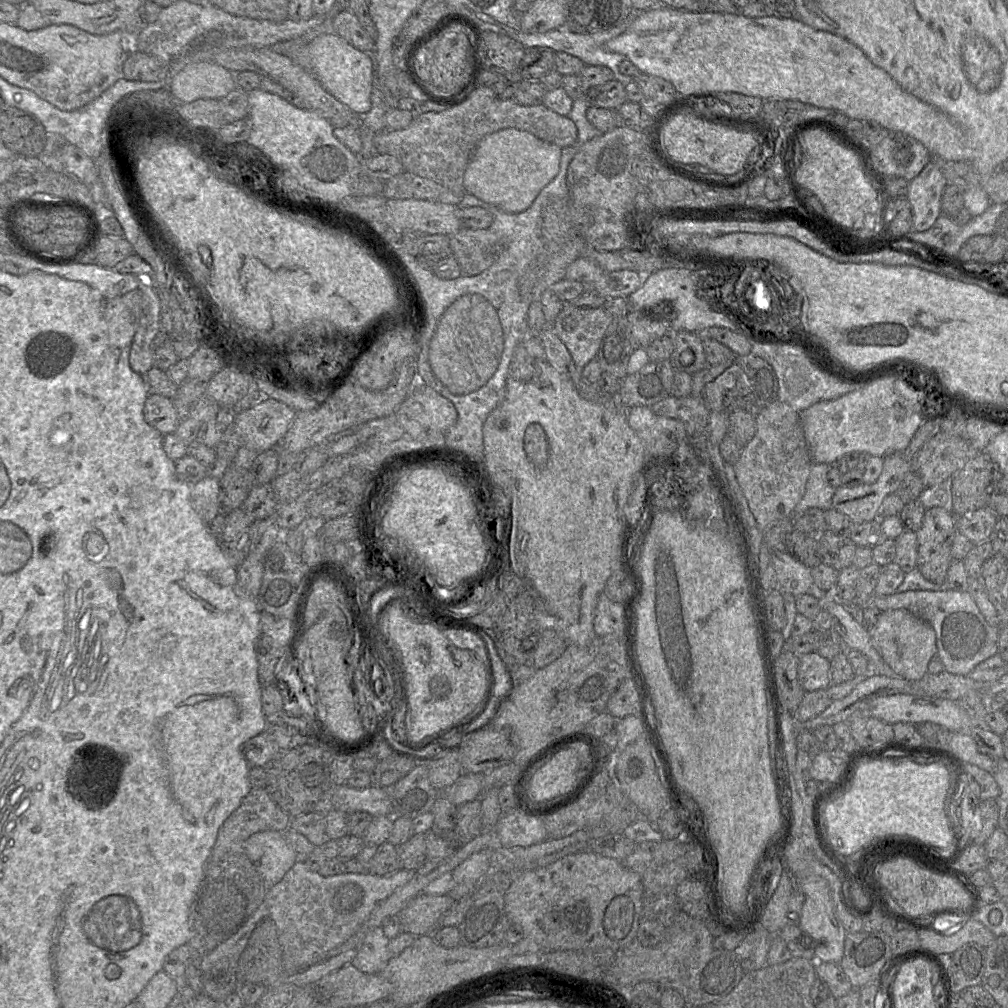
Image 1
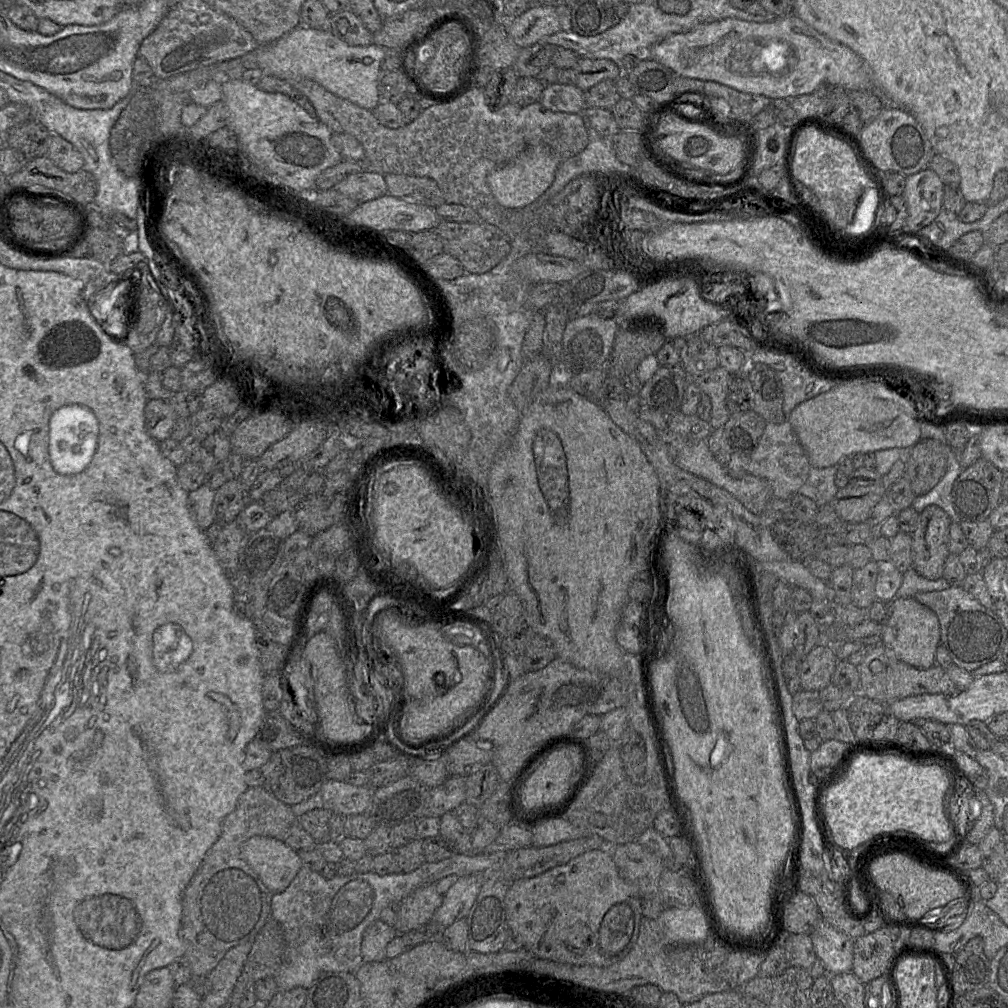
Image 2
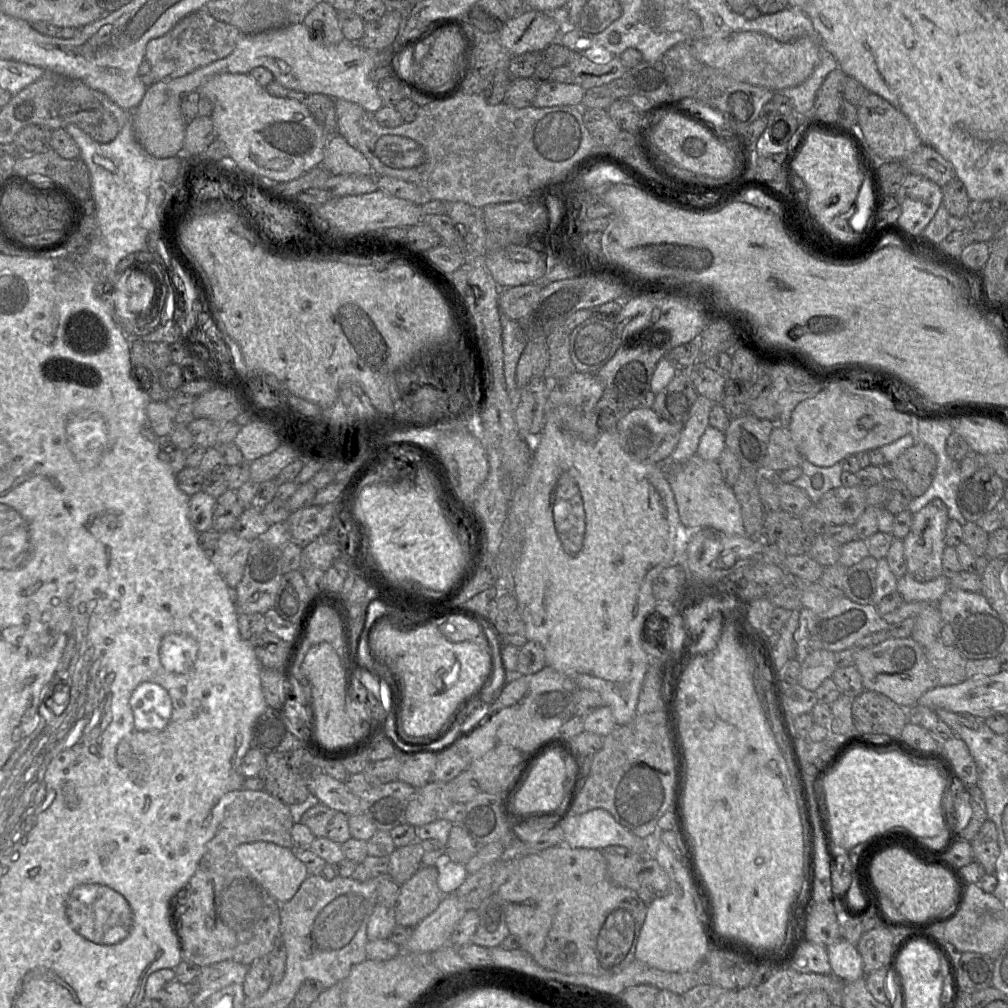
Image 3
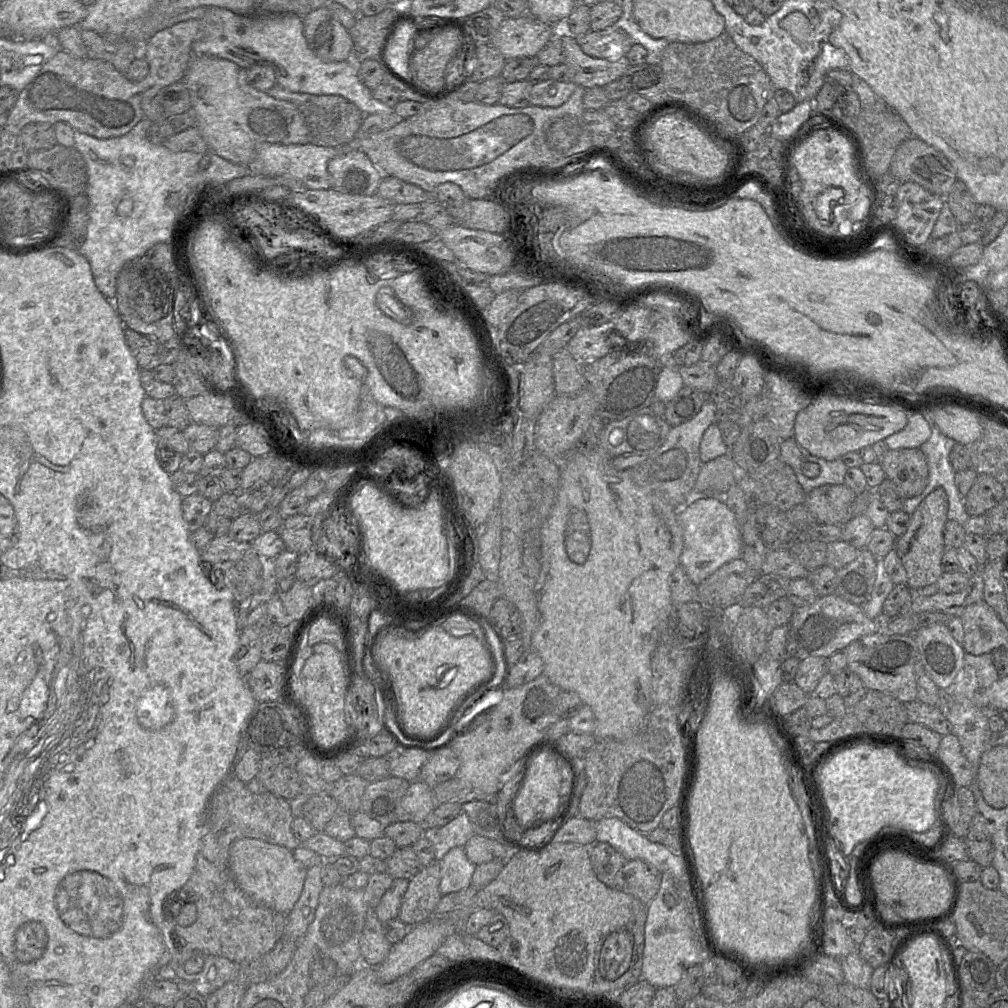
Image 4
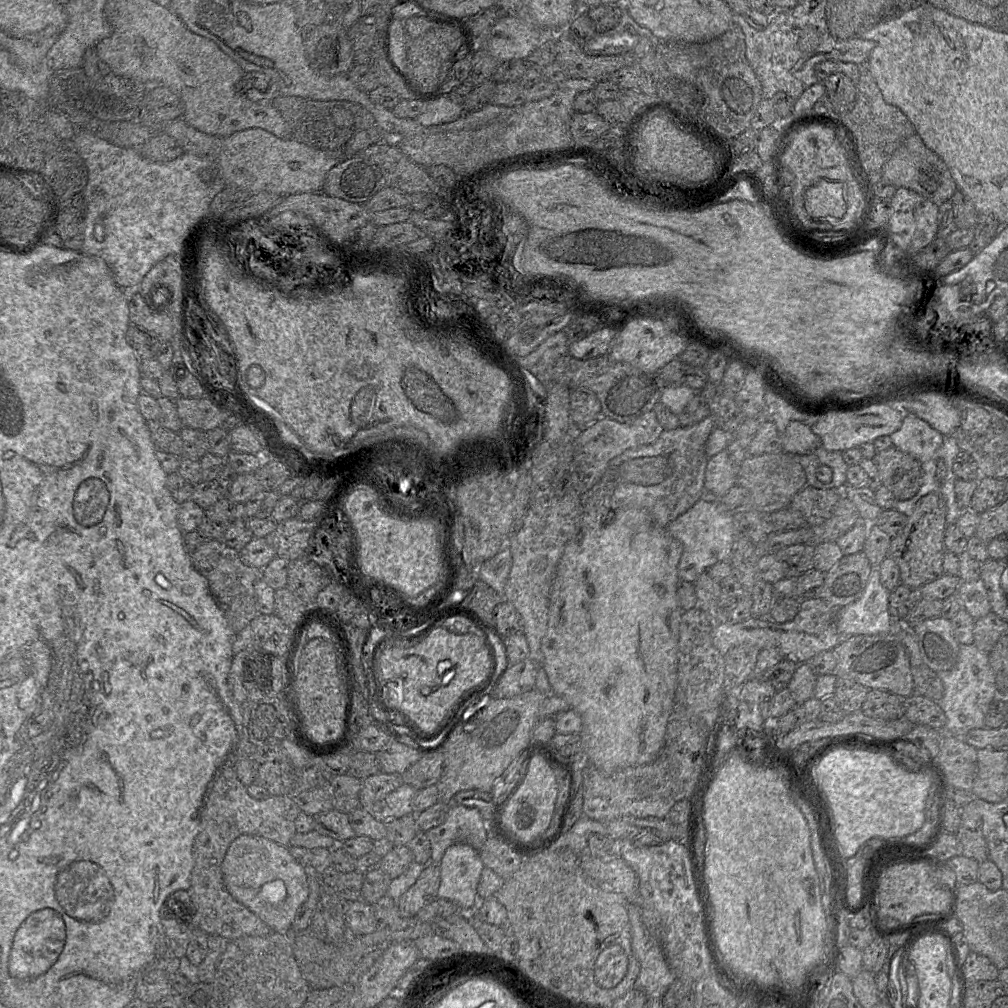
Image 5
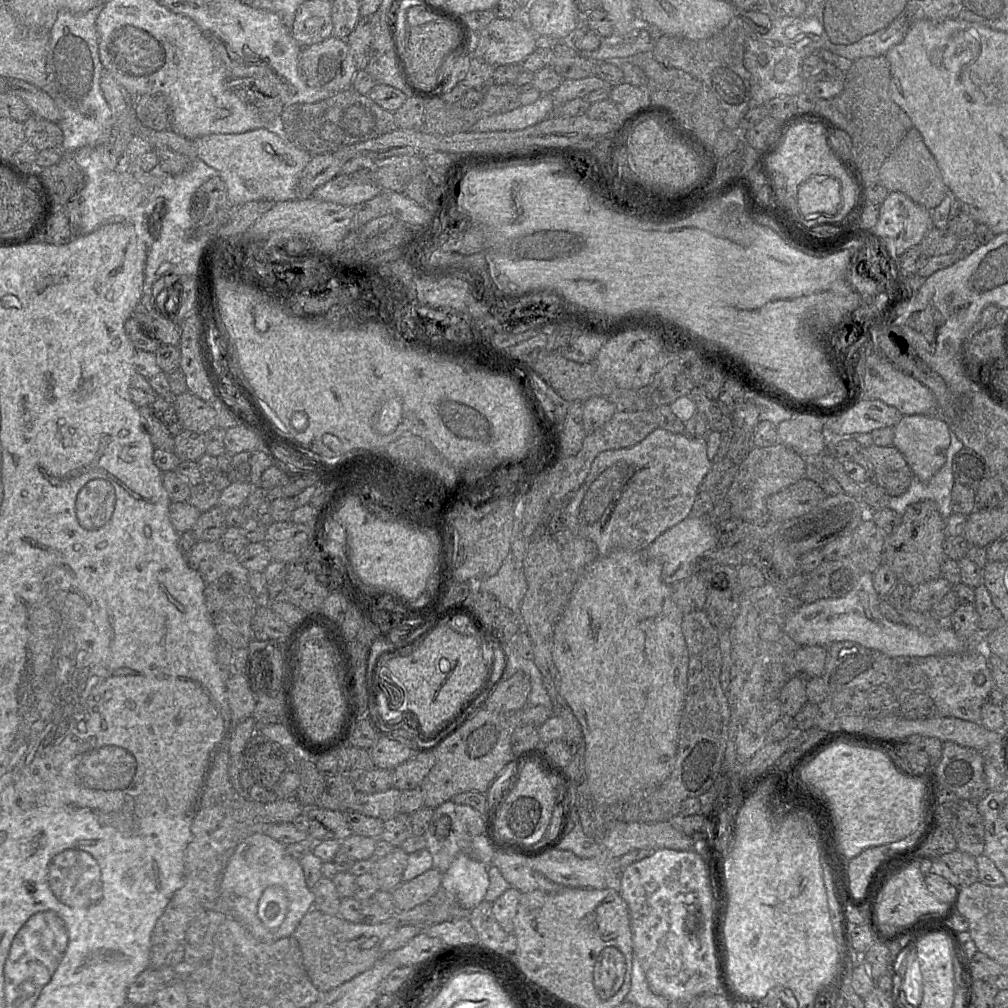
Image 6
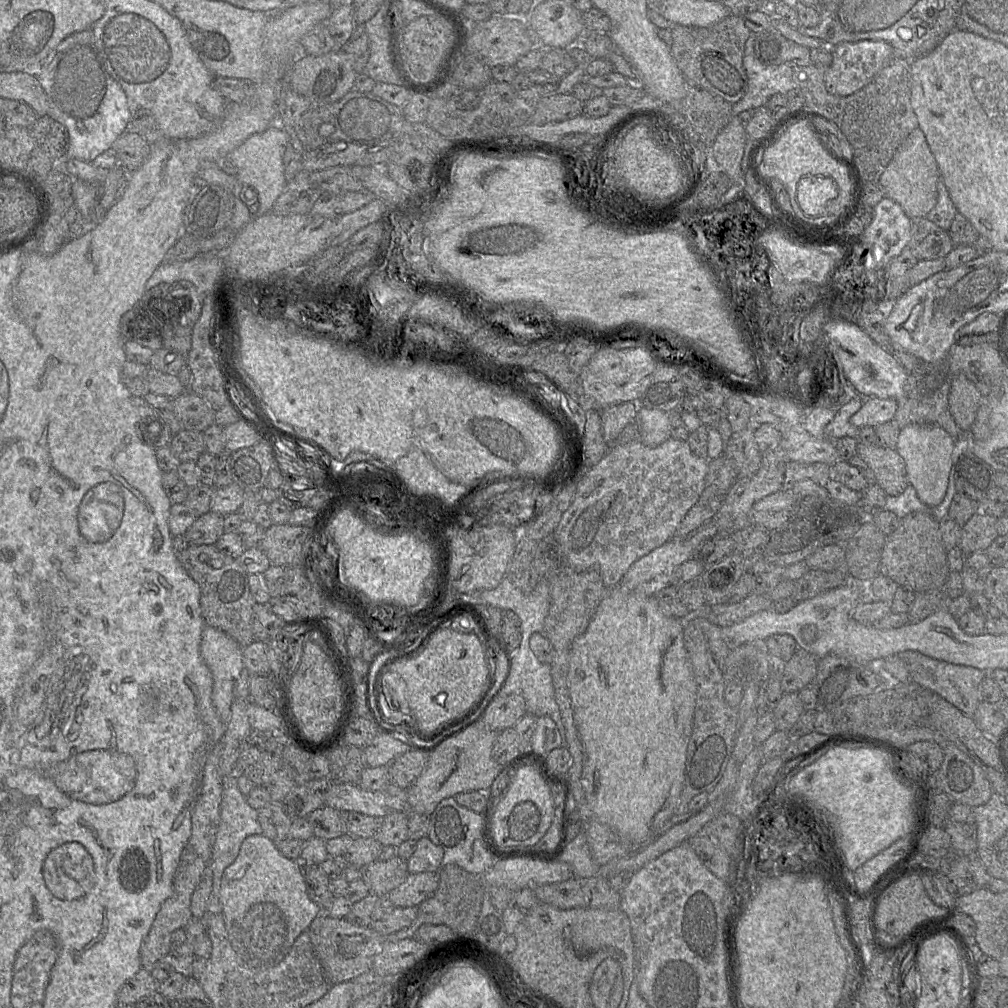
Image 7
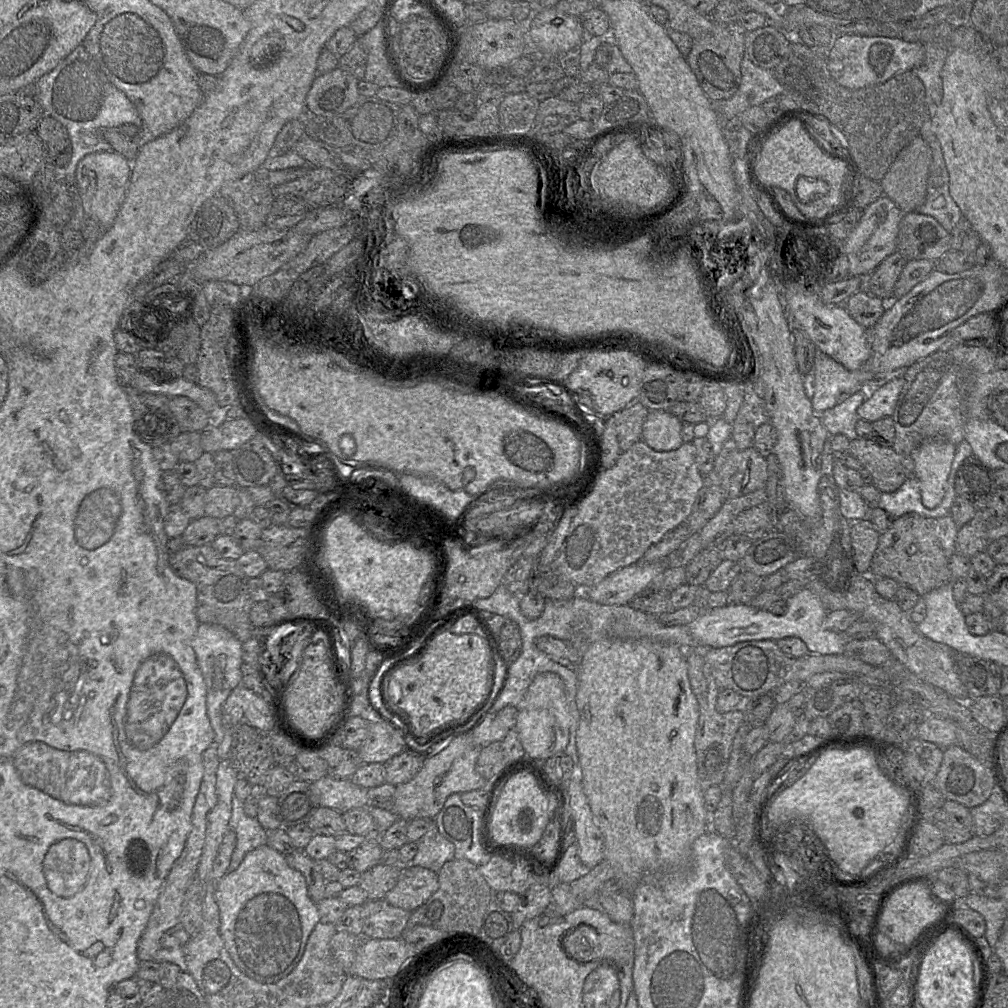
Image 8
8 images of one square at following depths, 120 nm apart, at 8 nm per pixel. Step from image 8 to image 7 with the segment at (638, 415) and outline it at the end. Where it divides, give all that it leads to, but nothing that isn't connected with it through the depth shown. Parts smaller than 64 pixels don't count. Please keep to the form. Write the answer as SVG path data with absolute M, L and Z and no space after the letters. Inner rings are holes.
M635 401L600 409L602 435L605 442L613 442L628 423L634 422L638 410L639 405Z

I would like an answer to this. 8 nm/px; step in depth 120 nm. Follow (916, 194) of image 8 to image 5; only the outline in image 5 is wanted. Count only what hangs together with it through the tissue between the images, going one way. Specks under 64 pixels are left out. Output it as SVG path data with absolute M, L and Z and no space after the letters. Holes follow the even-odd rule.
M916 133L904 140L885 162L882 178L897 188L905 187L919 193L938 206L951 200L957 190L957 185L945 162L929 149Z

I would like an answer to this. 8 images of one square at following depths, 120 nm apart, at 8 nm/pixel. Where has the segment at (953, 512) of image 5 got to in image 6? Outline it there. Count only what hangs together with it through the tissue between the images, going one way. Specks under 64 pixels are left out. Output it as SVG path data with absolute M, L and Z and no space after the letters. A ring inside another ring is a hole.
M950 429L950 445L946 451L946 461L928 482L913 477L910 488L901 496L891 497L888 508L903 516L909 506L923 500L935 501L942 518L946 520L953 514L952 489L954 456L964 447L956 434Z

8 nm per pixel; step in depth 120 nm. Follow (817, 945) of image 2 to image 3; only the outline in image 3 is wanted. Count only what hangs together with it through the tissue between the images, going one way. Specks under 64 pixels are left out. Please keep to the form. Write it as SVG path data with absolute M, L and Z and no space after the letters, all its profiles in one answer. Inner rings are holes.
M839 939L827 946L832 973L844 982L855 981L865 977L864 966L856 945Z

